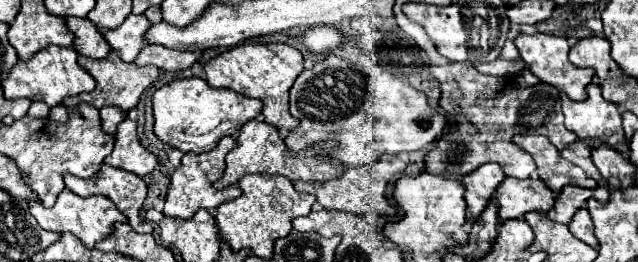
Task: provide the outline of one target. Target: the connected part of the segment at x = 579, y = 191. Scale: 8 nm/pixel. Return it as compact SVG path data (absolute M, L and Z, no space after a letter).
M568 185L560 191L560 195L556 197L556 205L552 211L548 211L546 215L554 221L560 221L560 223L570 223L574 213L580 209L580 207L586 207L586 201L594 198L599 202L606 202L609 198L609 192L604 186L598 186L595 189L584 189L584 187L576 187L576 185Z

